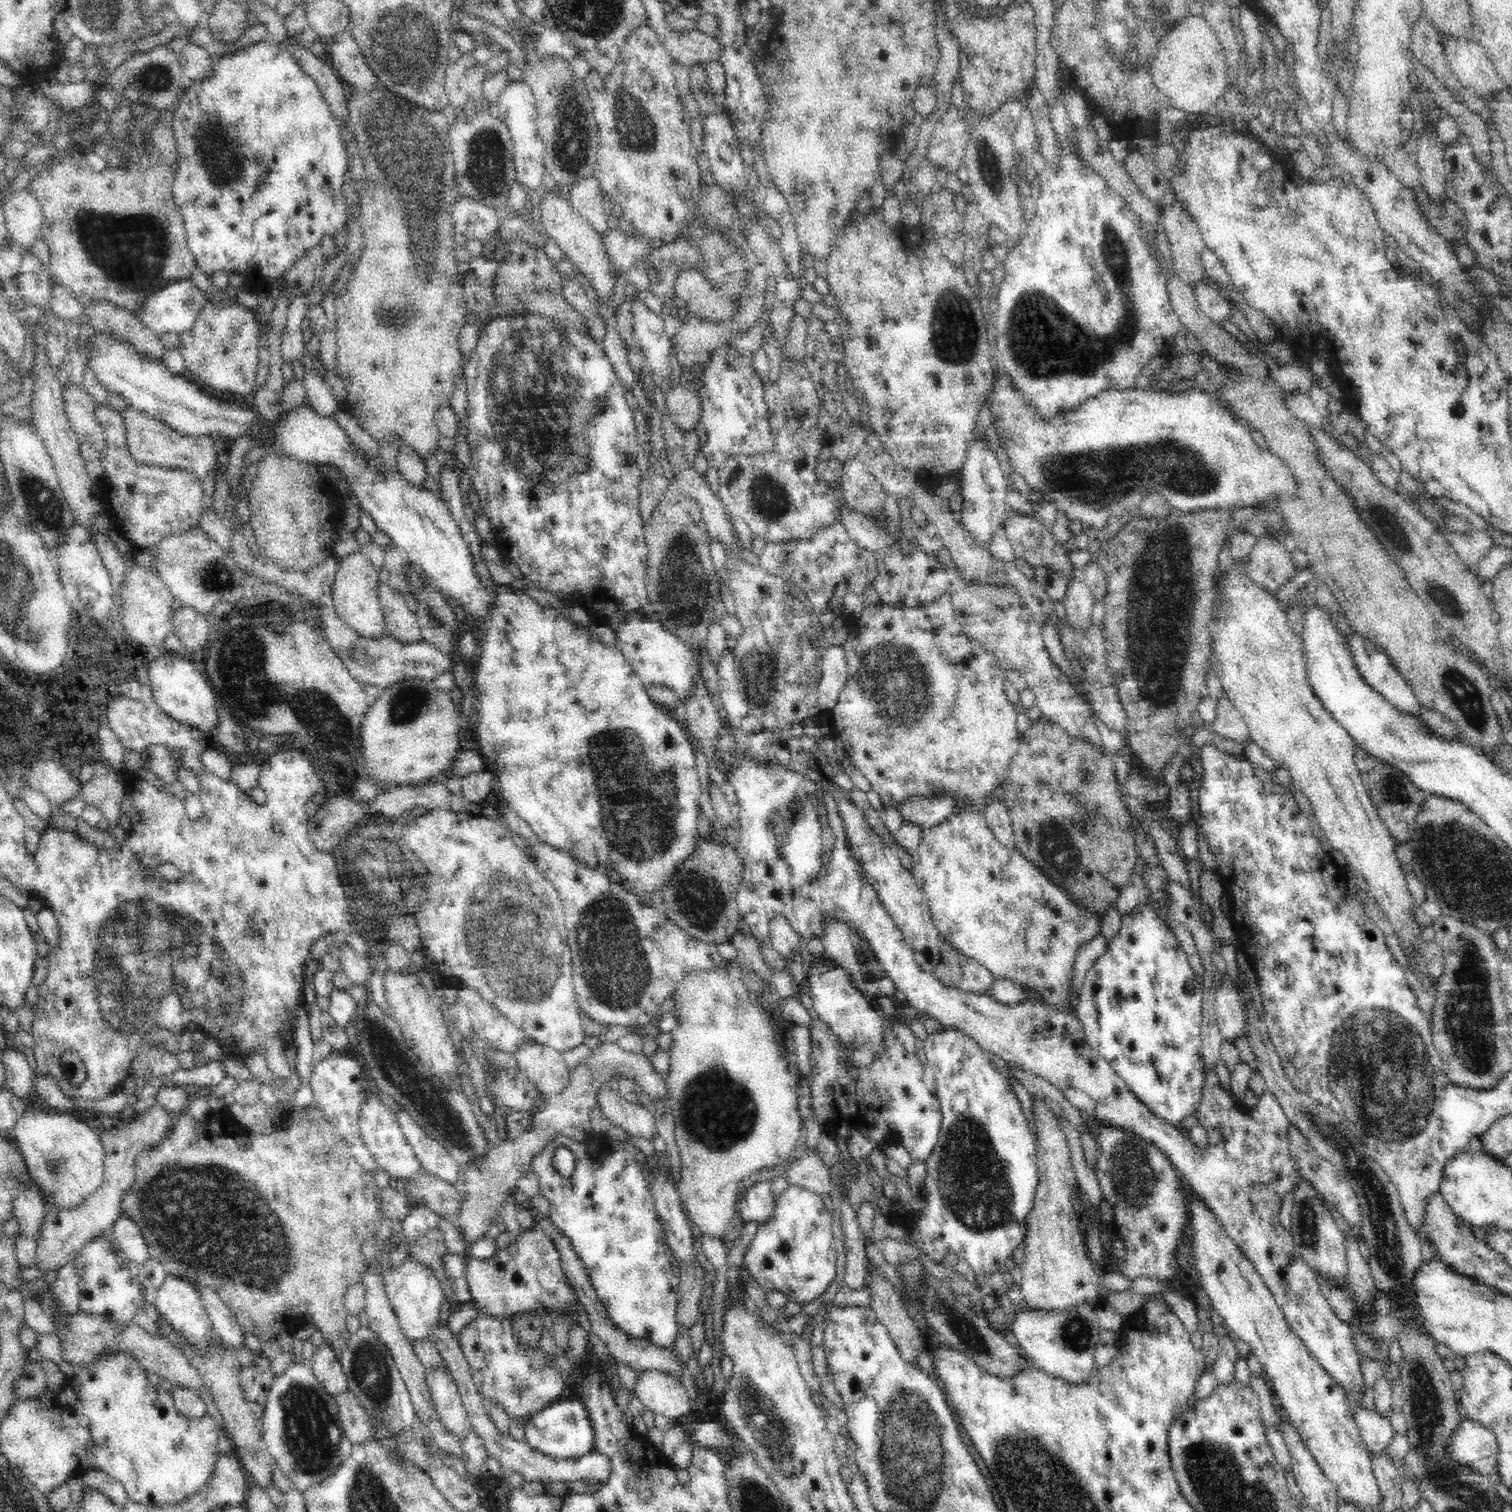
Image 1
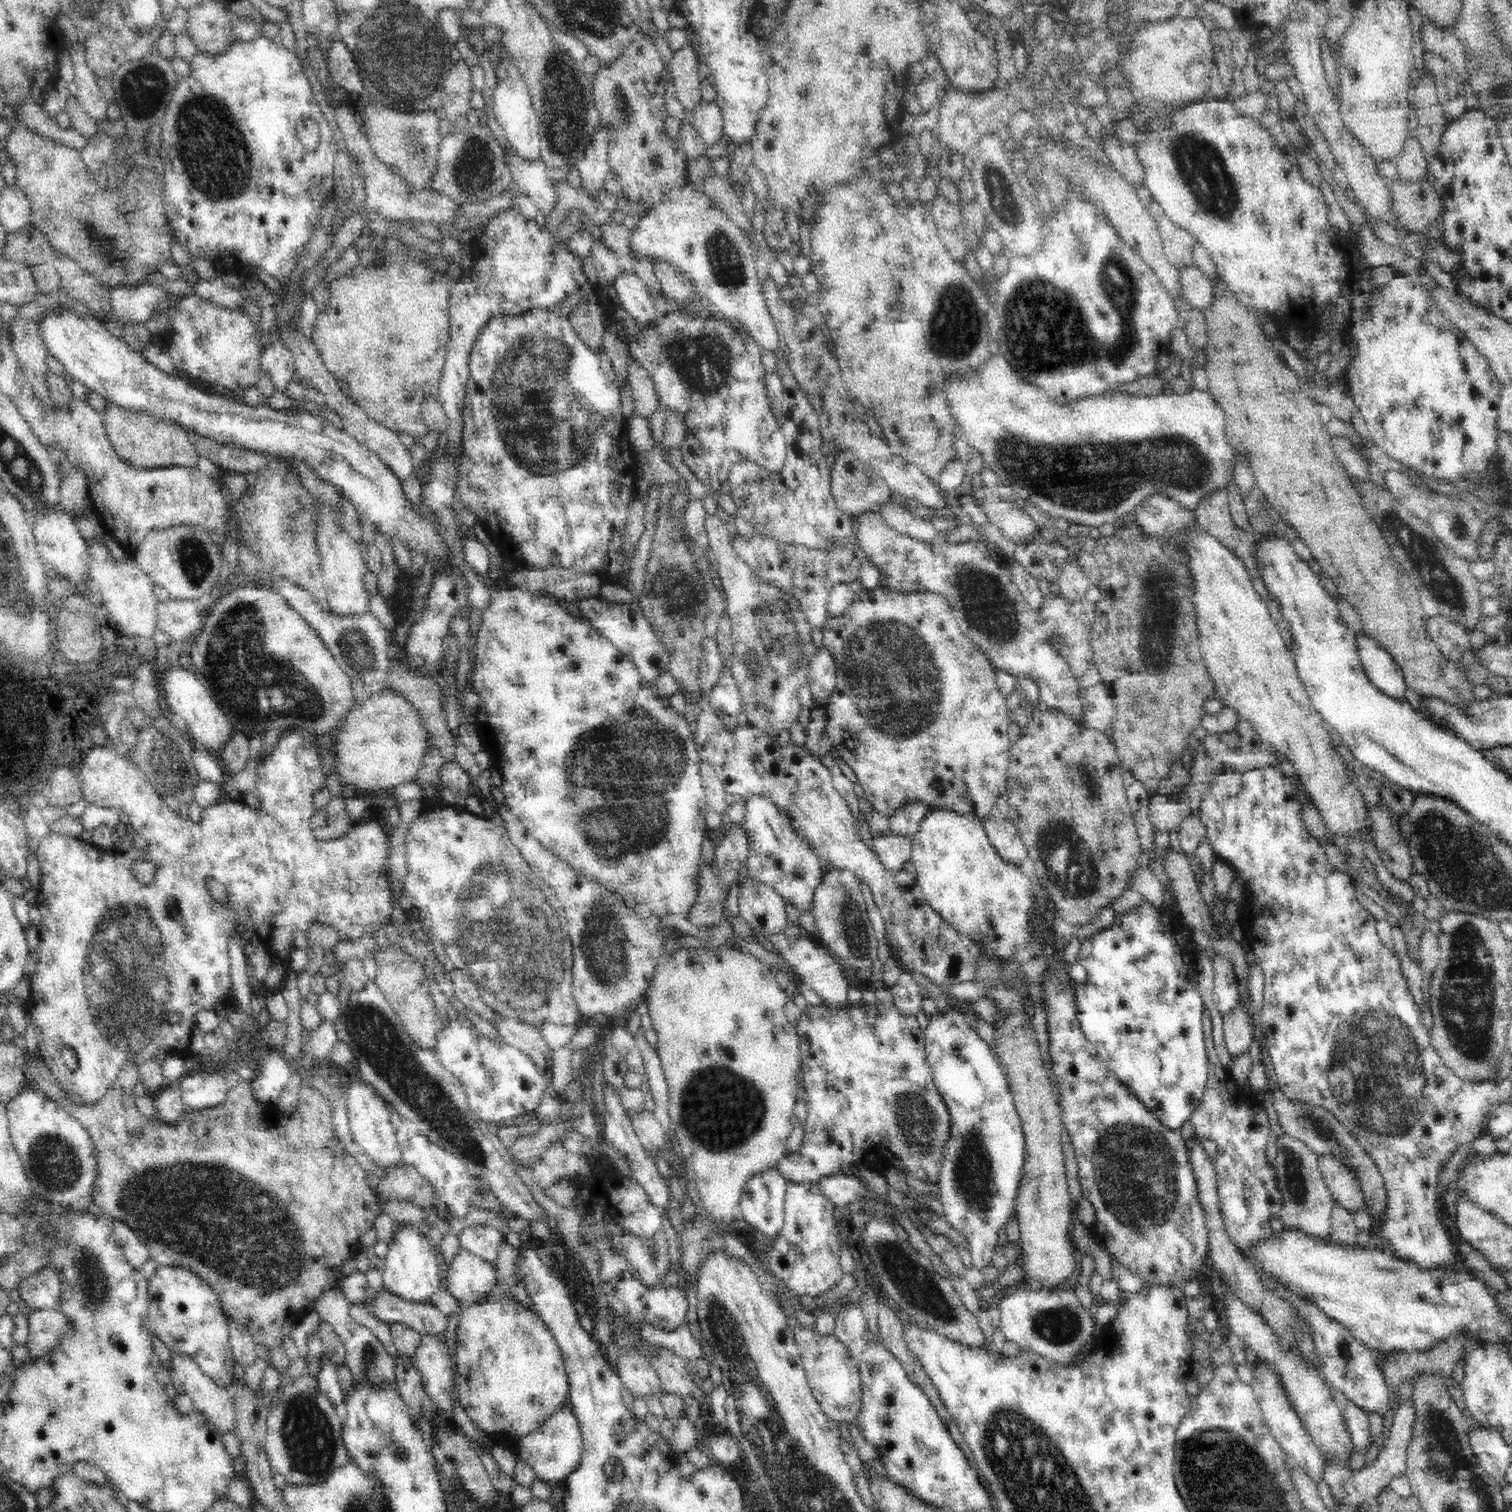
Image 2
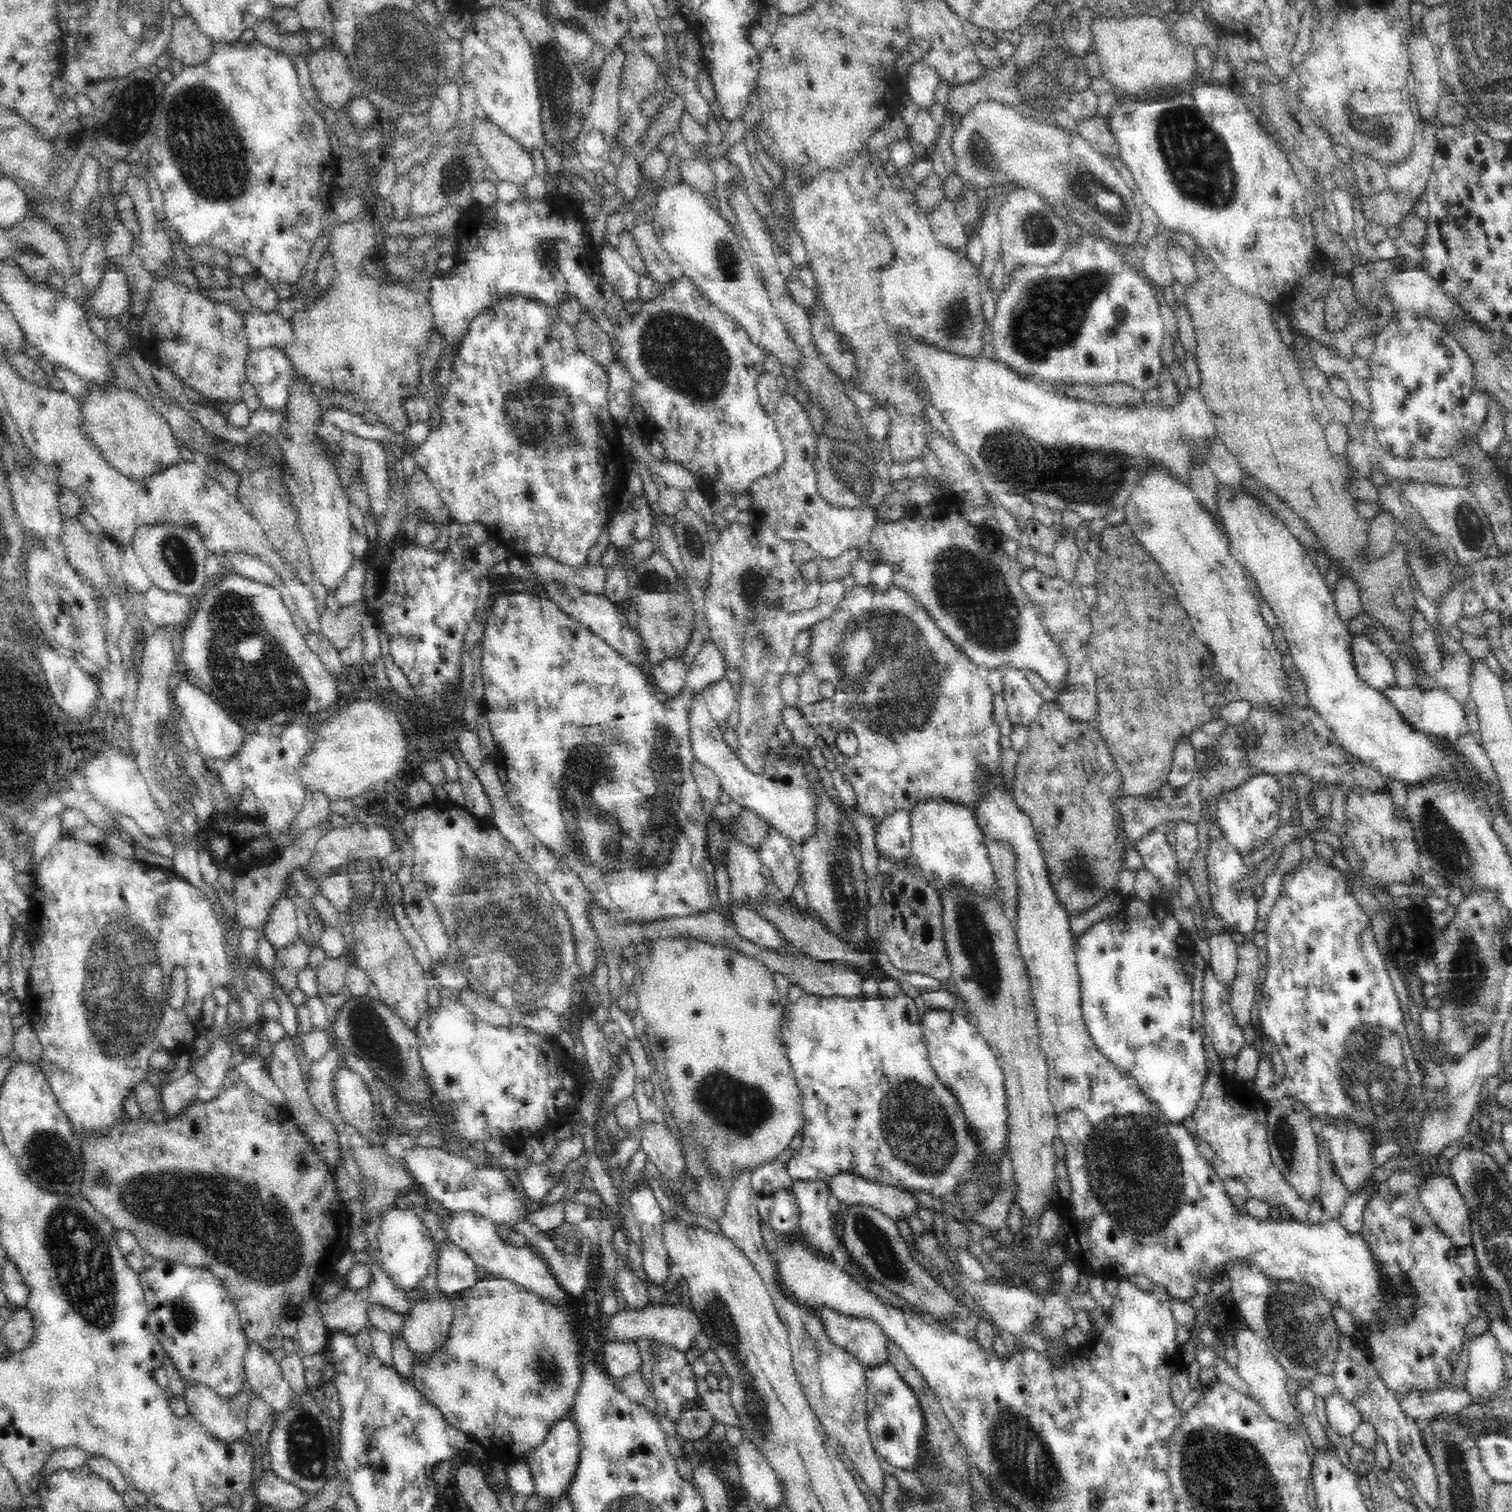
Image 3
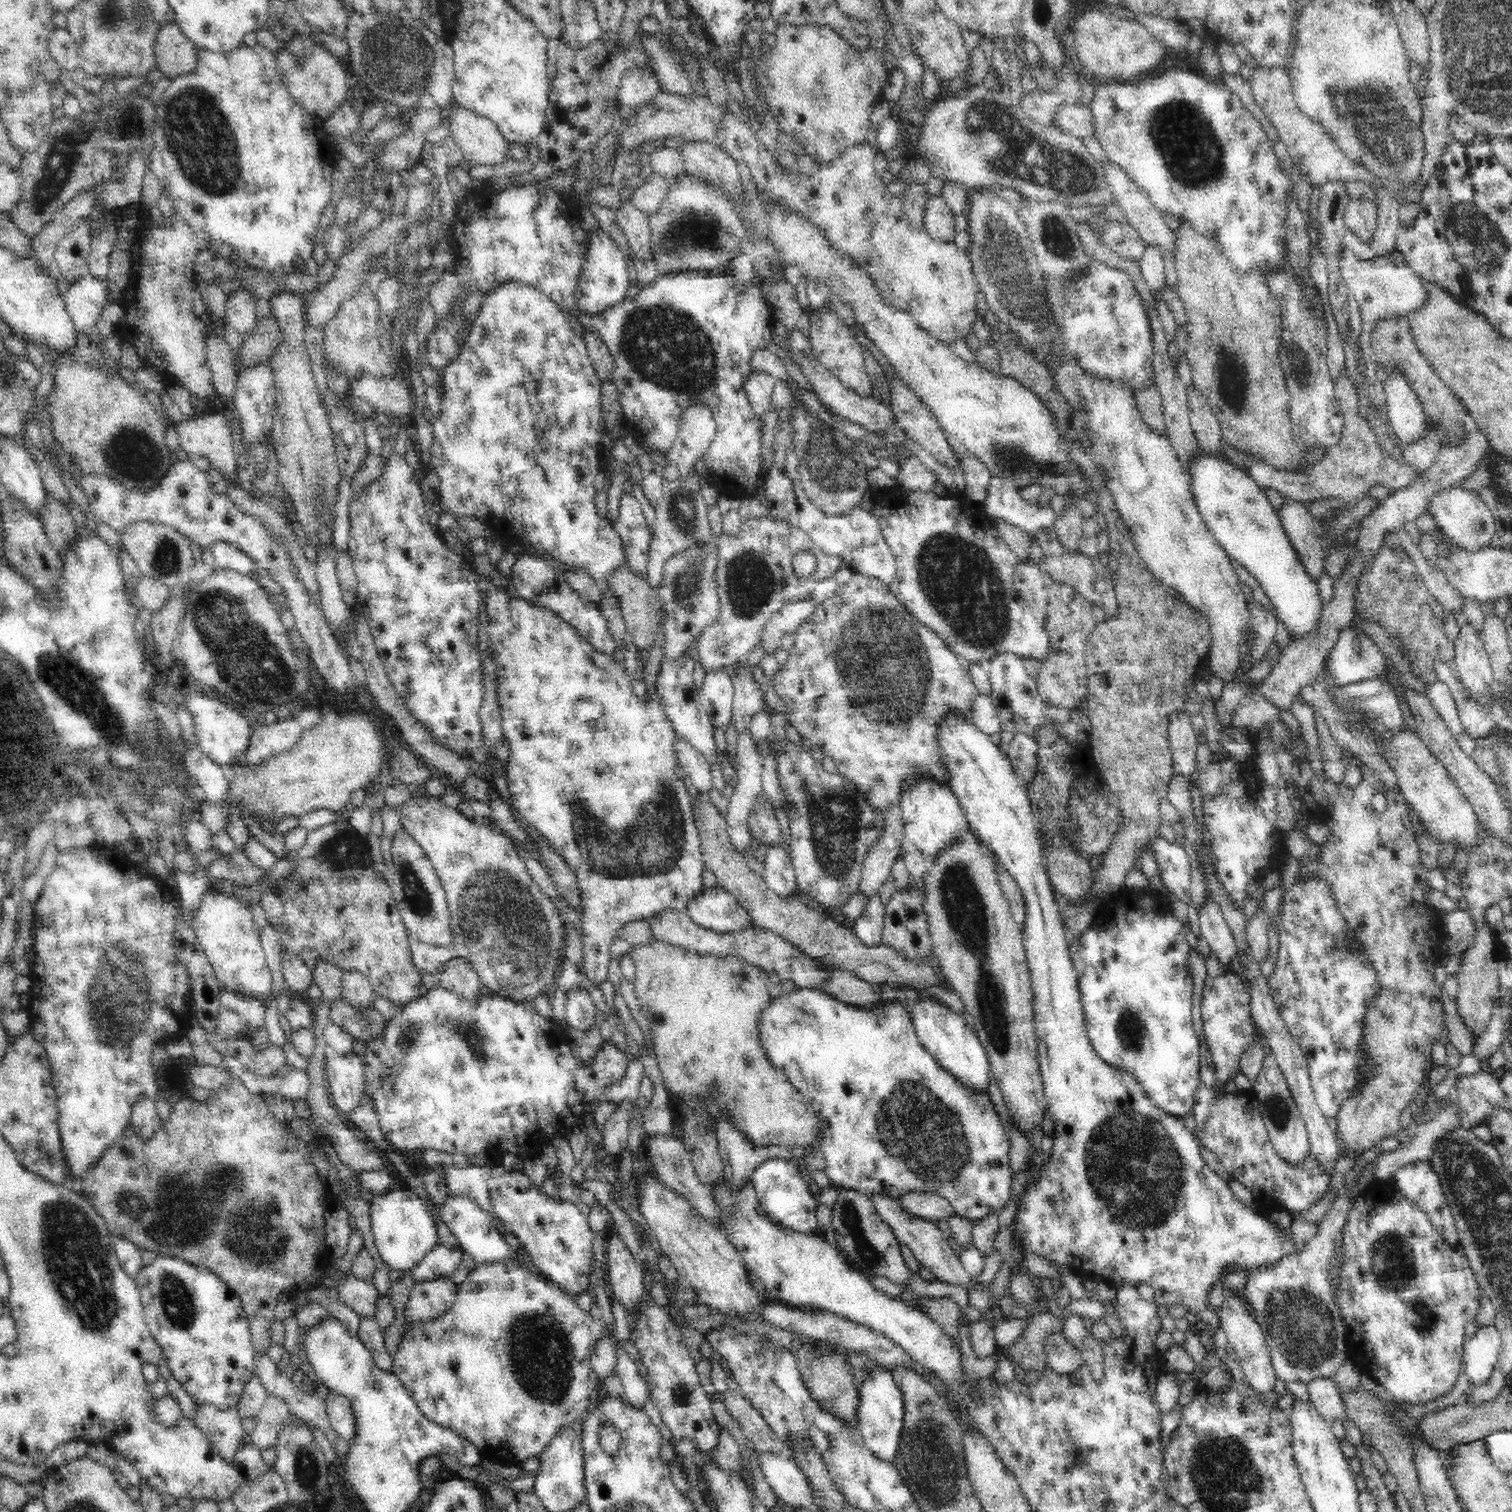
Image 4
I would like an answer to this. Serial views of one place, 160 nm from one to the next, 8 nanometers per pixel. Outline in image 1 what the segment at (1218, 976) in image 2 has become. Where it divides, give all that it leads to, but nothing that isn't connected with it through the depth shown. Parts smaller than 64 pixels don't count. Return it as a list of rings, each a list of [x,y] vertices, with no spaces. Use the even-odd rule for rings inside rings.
[[[1227,973],[1222,978],[1222,984],[1216,988],[1214,1009],[1220,1034],[1224,1040],[1235,1043],[1245,1036],[1247,1024],[1246,1015],[1243,1014],[1244,1006]]]

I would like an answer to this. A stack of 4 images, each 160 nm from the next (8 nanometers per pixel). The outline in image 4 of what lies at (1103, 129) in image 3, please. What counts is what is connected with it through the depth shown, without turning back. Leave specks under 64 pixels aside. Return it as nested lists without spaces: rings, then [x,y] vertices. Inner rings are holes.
[[[1064,102],[1060,112],[1056,114],[1056,124],[1053,126],[1081,139],[1096,137],[1094,113],[1089,105],[1070,106]]]

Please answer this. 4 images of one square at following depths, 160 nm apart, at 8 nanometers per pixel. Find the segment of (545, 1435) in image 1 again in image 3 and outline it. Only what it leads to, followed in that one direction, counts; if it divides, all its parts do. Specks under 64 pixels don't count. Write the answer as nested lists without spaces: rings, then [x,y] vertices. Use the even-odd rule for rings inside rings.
[[[571,1416],[560,1418],[539,1445],[525,1452],[521,1460],[530,1467],[535,1482],[535,1493],[544,1500],[547,1507],[556,1504],[558,1499],[568,1492],[569,1483],[572,1482],[579,1463],[579,1456],[579,1432]]]

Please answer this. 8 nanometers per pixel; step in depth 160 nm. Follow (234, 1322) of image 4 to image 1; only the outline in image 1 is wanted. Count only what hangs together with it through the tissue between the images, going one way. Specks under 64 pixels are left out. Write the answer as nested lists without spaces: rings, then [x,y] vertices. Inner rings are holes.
[[[168,1274],[154,1296],[154,1305],[191,1344],[199,1348],[210,1346],[215,1330],[190,1281]]]

